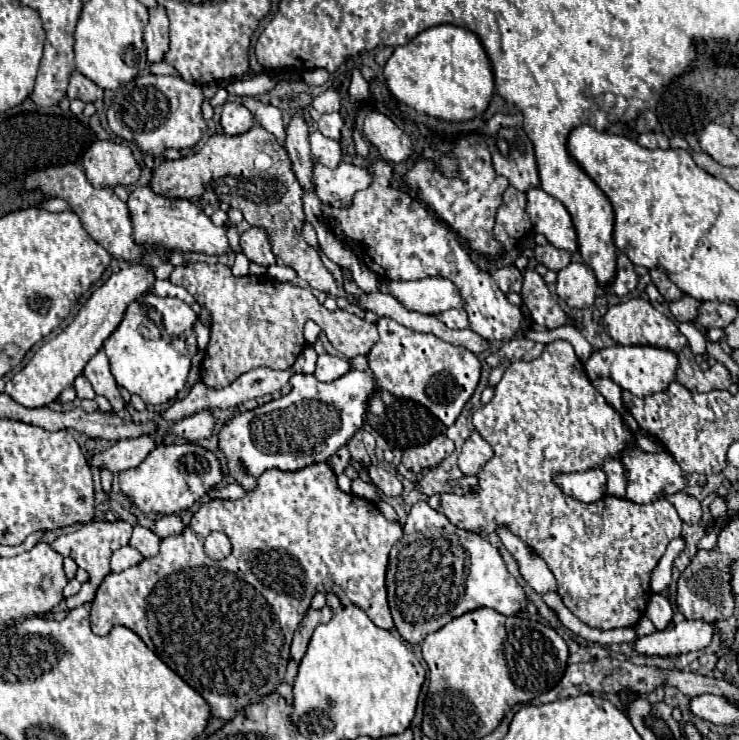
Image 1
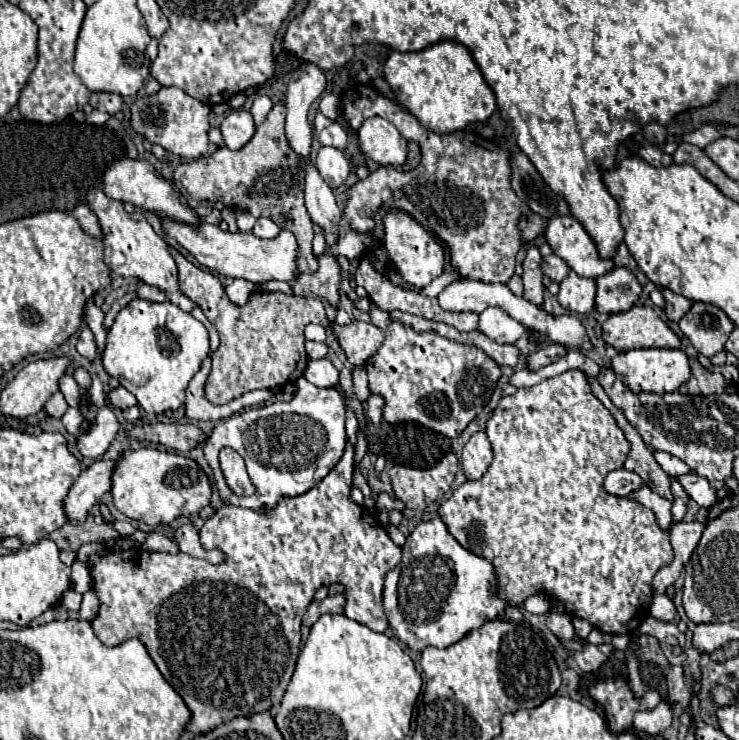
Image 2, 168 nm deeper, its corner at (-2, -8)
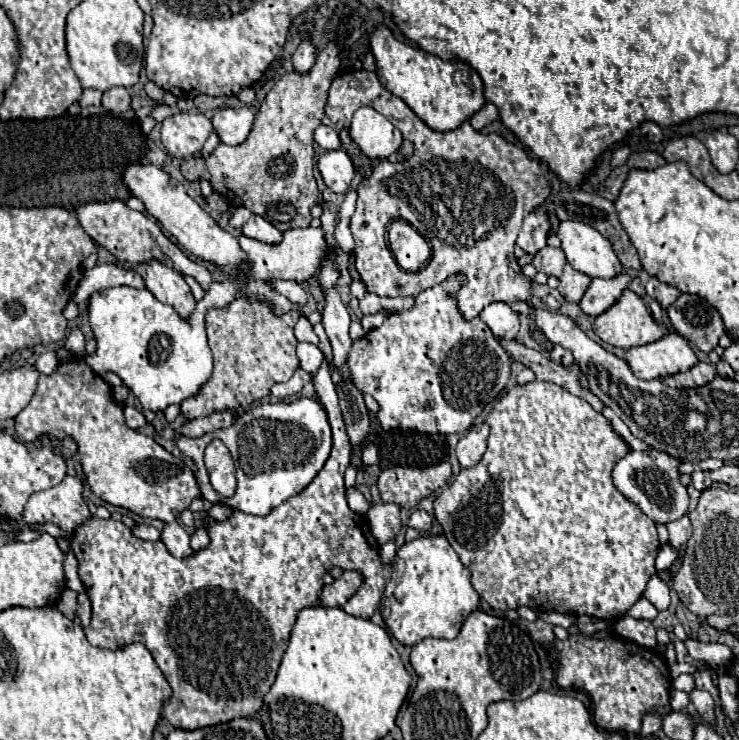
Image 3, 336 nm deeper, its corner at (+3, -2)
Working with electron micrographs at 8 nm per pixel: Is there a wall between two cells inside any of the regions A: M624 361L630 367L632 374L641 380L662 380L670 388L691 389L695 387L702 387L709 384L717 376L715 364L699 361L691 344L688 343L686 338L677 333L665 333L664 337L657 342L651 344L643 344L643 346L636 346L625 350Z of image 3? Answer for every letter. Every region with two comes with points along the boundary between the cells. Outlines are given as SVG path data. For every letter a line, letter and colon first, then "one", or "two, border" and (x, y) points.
A: two, border (699, 361), (684, 371), (667, 375), (662, 380)

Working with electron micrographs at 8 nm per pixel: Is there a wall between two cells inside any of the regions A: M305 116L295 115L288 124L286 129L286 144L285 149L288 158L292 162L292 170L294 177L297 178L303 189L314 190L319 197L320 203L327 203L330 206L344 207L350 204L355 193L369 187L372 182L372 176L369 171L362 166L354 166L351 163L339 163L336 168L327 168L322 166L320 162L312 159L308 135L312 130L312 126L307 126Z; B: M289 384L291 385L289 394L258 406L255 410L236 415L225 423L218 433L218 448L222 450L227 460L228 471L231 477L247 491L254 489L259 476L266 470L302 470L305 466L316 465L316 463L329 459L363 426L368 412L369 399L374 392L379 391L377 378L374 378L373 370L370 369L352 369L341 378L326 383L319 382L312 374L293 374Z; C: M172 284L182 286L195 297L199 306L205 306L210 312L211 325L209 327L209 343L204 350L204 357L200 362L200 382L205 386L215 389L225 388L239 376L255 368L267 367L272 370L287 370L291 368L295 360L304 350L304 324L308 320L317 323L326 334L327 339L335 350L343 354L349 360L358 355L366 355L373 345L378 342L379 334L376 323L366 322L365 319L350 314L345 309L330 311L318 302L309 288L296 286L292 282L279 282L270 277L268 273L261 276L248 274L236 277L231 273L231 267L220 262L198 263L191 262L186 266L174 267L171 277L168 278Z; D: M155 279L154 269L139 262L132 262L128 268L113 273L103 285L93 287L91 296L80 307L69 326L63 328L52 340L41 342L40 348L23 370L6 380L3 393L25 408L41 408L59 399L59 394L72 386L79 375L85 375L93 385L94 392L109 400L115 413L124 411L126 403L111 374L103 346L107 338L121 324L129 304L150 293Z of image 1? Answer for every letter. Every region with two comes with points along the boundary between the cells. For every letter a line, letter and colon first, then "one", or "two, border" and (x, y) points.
A: two, border (313, 160), (311, 164), (311, 180), (314, 189)
B: one
C: one
D: two, border (102, 347), (84, 365), (82, 374)

